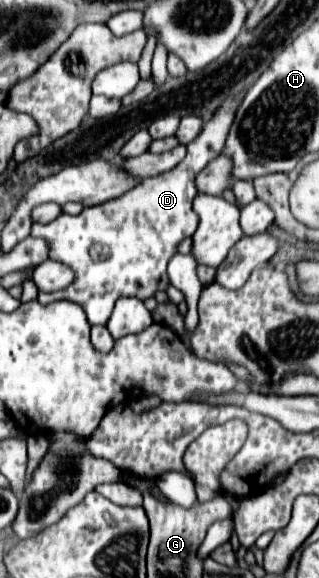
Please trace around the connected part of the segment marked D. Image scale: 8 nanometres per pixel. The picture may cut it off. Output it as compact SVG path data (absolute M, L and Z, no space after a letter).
M245 90L219 104L211 118L203 122L199 136L187 144L185 160L173 170L163 172L161 176L145 178L143 184L135 186L131 192L125 192L115 200L83 208L77 216L63 214L49 224L33 224L31 236L51 242L49 258L75 270L75 282L65 290L52 293L39 291L37 300L41 304L71 300L85 310L89 324L103 326L107 324L117 298L135 296L145 300L151 298L155 290L165 290L169 286L167 262L177 252L177 244L185 236L193 236L199 224L191 208L197 194L195 176L221 154L243 96Z

